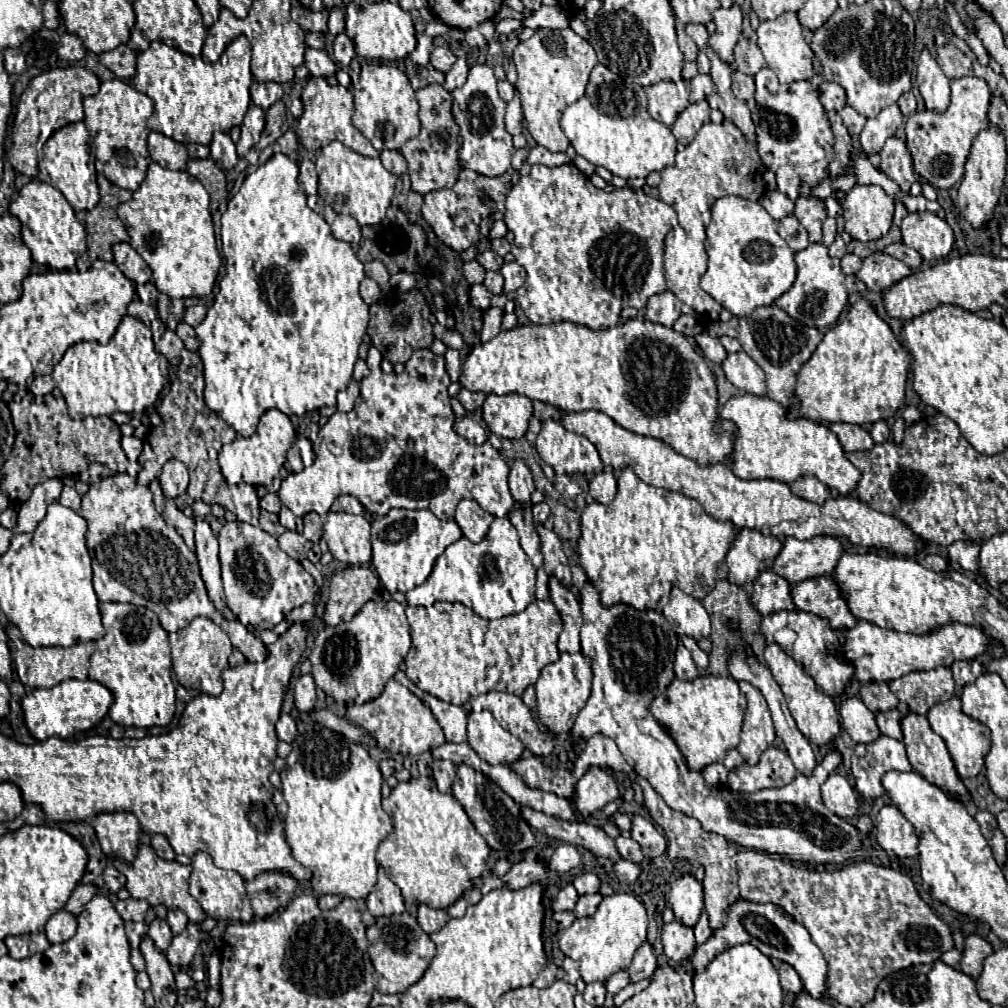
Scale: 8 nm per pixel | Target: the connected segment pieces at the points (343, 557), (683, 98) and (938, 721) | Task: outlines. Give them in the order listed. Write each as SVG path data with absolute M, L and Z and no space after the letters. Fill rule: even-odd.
M328 513L322 537L336 561L348 565L368 565L372 559L370 523L362 515Z
M660 81L648 87L646 95L650 115L668 127L674 123L676 115L688 107L688 85L684 81Z
M954 695L952 699L948 701L942 701L938 705L934 705L930 711L928 711L928 721L930 721L930 727L936 735L940 735L952 755L952 761L956 765L956 771L958 775L964 779L964 777L976 777L982 767L984 767L984 757L988 755L990 751L990 731L984 723L972 719L970 715L964 715L962 711L962 705L960 705L960 695Z

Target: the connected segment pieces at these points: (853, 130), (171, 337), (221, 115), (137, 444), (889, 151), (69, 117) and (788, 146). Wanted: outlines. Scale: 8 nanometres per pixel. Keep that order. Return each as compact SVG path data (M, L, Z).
M844 107L842 111L840 111L840 117L842 117L842 121L844 121L844 125L846 125L846 129L848 129L848 133L850 135L860 135L860 131L862 131L862 127L864 127L864 123L866 123L866 117L864 115L860 115L858 111L854 111L852 107Z
M166 331L162 335L162 339L156 343L156 351L162 353L170 365L178 365L180 363L180 351L184 349L182 339L174 333L174 331Z
M244 35L236 37L216 63L204 63L200 57L190 57L174 47L164 45L162 41L152 41L148 51L138 53L134 87L138 91L144 91L154 101L154 115L147 121L148 128L166 137L172 137L174 141L184 145L188 143L208 145L212 141L214 131L228 133L232 127L240 125L250 105L250 85L252 85L250 41Z
M134 435L132 437L122 437L122 449L124 449L128 459L136 461L138 455L142 453L142 441L138 437L134 437Z
M890 137L886 141L886 145L882 147L880 151L880 169L900 185L902 191L910 191L912 183L916 181L916 175L914 175L914 167L912 167L912 157L908 153L908 147L906 143L902 143L900 139L896 137Z
M64 67L50 69L40 73L24 89L16 107L14 125L12 125L12 146L6 152L8 161L17 173L28 177L38 175L39 158L43 157L43 146L54 131L68 123L84 119L82 101L88 95L96 95L100 89L98 77L84 67Z
M768 67L758 71L754 79L756 109L752 113L752 121L756 125L758 155L762 163L776 173L780 193L784 193L790 201L808 197L810 191L828 177L828 165L834 159L834 133L818 99L818 91L808 81L780 85Z

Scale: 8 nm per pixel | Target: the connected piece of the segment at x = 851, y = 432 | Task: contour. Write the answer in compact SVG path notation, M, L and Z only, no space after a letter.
M834 423L828 425L840 439L844 451L866 451L874 447L874 441L868 431L864 431L860 425L850 425L850 423Z

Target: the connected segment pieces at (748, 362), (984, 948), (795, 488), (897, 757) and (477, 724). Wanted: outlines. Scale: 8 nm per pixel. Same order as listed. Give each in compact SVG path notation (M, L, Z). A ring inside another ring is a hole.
M728 353L720 367L726 379L740 391L752 395L766 395L764 371L746 353Z
M966 935L964 939L964 951L960 959L960 971L970 975L972 979L978 979L982 973L982 961L992 953L992 947L988 941L984 941L980 935Z
M800 477L794 483L790 483L790 489L794 495L818 505L824 505L824 501L830 497L830 489L816 477Z
M880 735L874 743L856 745L852 755L852 775L854 787L864 799L876 799L886 793L882 777L888 771L912 771L906 747L902 741Z
M490 711L468 715L468 745L490 765L510 765L524 753L522 741L502 729Z

